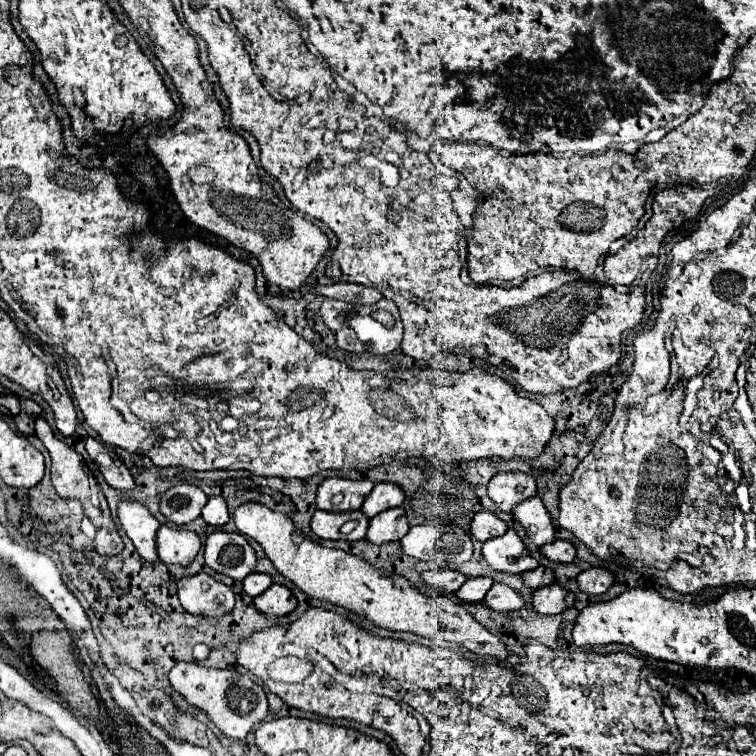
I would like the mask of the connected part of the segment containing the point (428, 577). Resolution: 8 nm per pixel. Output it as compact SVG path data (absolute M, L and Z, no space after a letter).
M428 570L428 572L422 572L420 576L426 586L438 592L456 592L466 582L466 576L454 570Z

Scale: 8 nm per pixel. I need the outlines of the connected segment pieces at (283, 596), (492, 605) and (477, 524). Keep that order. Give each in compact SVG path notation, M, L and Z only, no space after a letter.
M272 584L264 594L254 598L254 606L258 612L262 612L266 616L278 618L278 616L290 614L296 608L296 598L290 594L290 590L286 586Z
M496 582L496 584L488 590L488 594L484 596L482 604L484 604L486 608L494 610L494 612L504 614L504 612L520 610L520 608L524 606L524 600L522 600L522 596L520 596L518 592L514 592L510 586Z
M482 510L478 512L474 518L472 518L472 524L470 524L470 534L478 540L478 542L486 542L490 538L496 538L496 536L502 536L504 532L508 530L508 526L498 520L492 512L488 510Z

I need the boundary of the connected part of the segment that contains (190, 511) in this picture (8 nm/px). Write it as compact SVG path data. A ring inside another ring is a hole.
M182 484L164 492L160 500L160 512L166 516L168 522L184 526L200 516L206 502L208 496L198 486Z

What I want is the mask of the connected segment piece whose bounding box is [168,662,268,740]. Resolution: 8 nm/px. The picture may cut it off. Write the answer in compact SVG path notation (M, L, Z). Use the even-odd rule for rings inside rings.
M180 662L168 674L174 692L182 694L188 704L198 706L216 724L216 728L234 740L244 740L254 724L268 716L268 702L262 686L252 682L248 676L230 670L214 670L196 662Z

